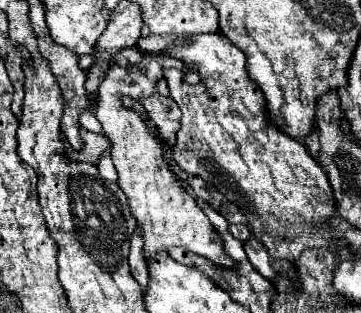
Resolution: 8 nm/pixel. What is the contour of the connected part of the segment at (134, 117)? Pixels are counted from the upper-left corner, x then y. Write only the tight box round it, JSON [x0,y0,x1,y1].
[97,54,233,268]

